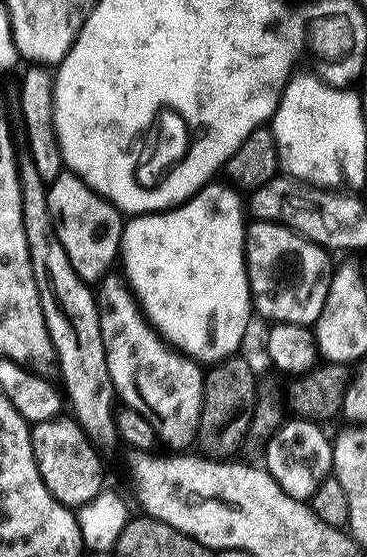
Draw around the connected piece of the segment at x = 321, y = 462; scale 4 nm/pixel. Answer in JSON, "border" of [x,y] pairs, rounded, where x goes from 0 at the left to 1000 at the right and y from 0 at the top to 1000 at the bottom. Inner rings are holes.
{"border":[[[793,749],[793,754],[766,767],[736,783],[741,788],[728,795],[722,840],[790,892],[842,899],[853,885],[864,885],[875,864],[886,864],[905,851],[913,837],[905,790],[891,790],[888,777],[869,768],[877,765],[845,752]]]}

